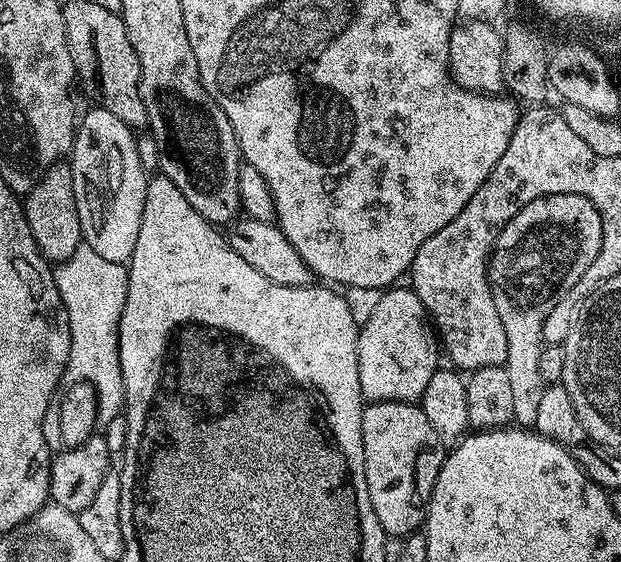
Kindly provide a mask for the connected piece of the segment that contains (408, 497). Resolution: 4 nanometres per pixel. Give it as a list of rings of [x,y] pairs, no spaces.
[[[372,401],[361,410],[361,437],[367,474],[367,494],[386,537],[416,533],[425,519],[429,491],[447,455],[439,434],[427,422],[420,403]]]

